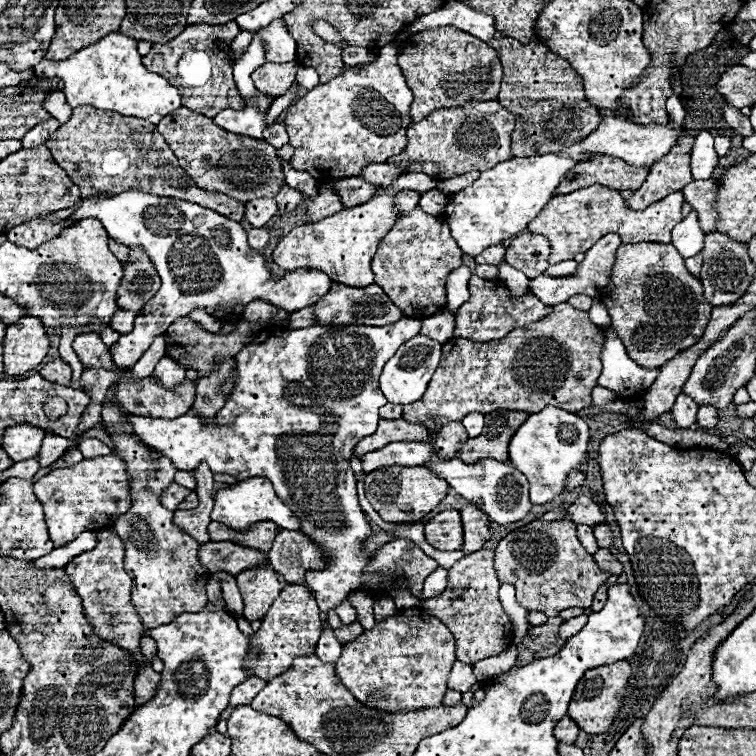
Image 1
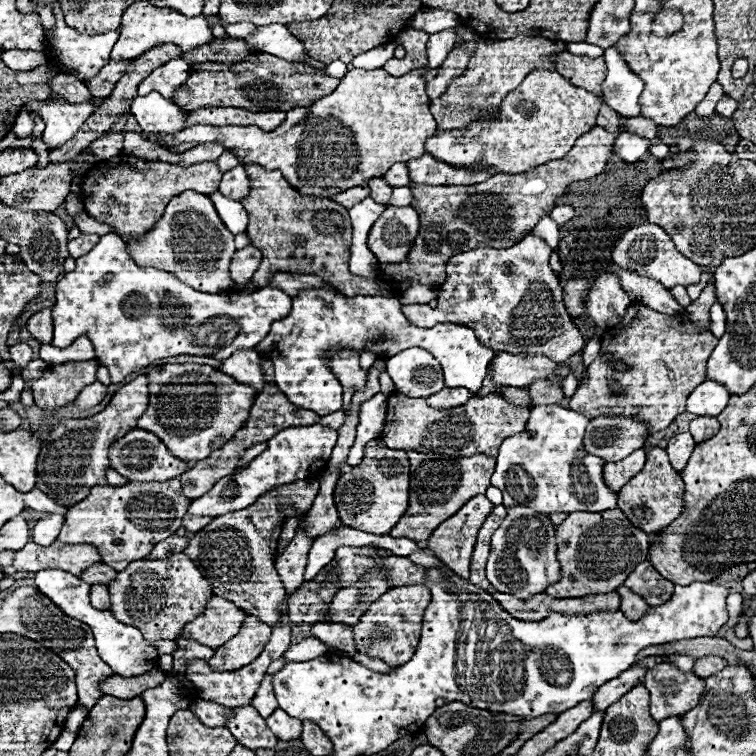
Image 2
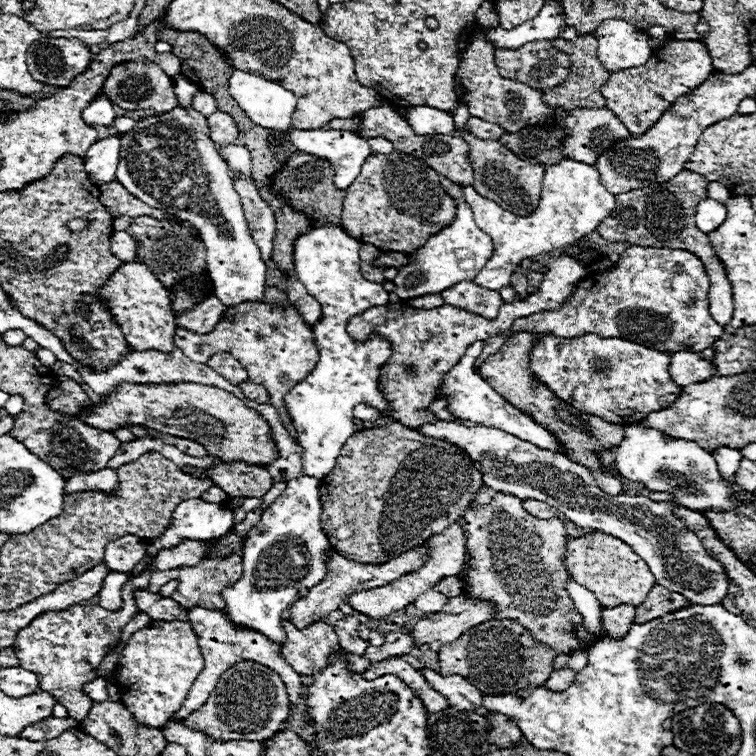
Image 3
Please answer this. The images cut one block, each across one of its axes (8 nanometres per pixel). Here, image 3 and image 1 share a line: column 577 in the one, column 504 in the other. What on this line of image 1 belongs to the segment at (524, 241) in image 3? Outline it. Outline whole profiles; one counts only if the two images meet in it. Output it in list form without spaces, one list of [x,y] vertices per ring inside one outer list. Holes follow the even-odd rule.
[[[542,154],[530,158],[512,158],[484,170],[476,182],[450,196],[446,206],[446,222],[450,224],[452,238],[458,242],[464,254],[478,256],[488,246],[512,240],[524,232],[528,222],[540,214],[540,210],[554,196],[560,178],[576,166],[576,160],[558,154]]]

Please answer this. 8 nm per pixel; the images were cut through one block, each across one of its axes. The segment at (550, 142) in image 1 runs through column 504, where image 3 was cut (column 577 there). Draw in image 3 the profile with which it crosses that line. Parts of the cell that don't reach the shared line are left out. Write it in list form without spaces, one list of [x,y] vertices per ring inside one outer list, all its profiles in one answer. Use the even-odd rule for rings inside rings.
[[[580,36],[574,40],[562,40],[562,38],[554,38],[548,40],[556,50],[562,50],[570,56],[572,66],[570,66],[570,76],[566,78],[566,82],[554,90],[546,90],[542,94],[542,102],[546,106],[560,106],[562,110],[574,110],[574,108],[606,108],[606,98],[602,96],[600,88],[608,82],[610,74],[600,66],[598,56],[596,56],[596,38],[594,36]]]

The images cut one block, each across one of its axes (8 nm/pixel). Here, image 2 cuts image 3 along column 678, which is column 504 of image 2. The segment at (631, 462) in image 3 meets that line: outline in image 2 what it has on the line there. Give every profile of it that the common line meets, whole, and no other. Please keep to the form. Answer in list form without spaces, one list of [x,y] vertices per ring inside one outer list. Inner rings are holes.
[[[558,404],[534,406],[530,412],[530,420],[524,432],[506,438],[500,444],[500,452],[496,458],[496,470],[492,474],[492,486],[500,488],[504,494],[504,506],[532,506],[538,514],[554,514],[554,512],[572,512],[572,510],[588,510],[588,512],[604,512],[616,506],[616,492],[608,490],[604,482],[604,460],[598,456],[590,456],[584,452],[582,438],[584,428],[590,420],[582,414],[576,414],[570,408],[562,408]]]

